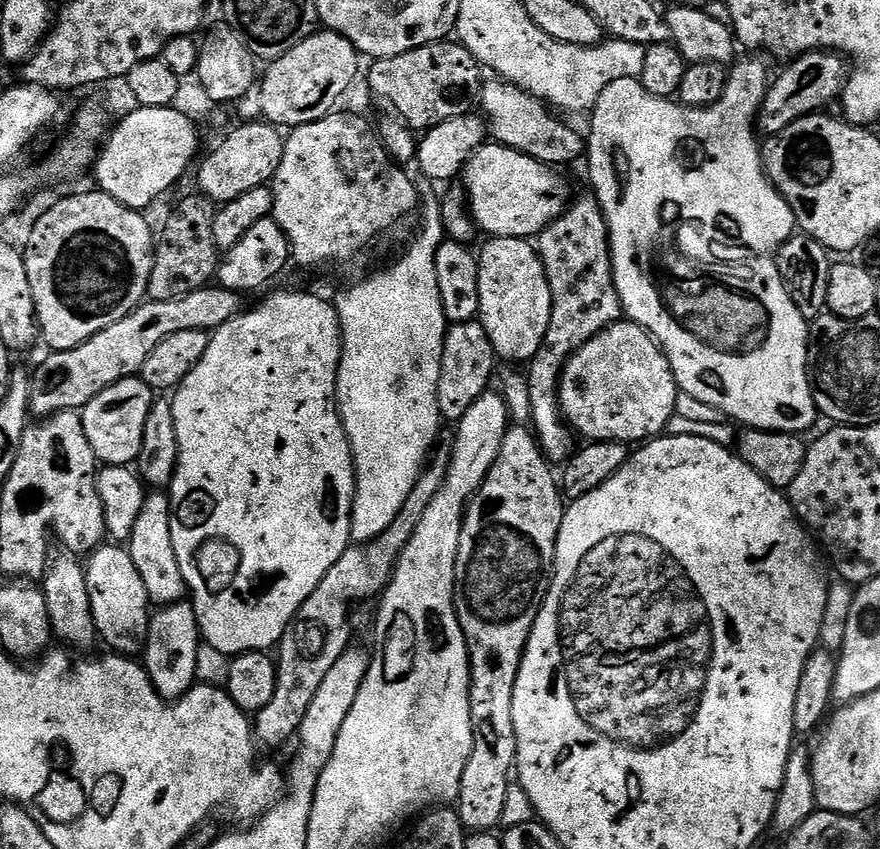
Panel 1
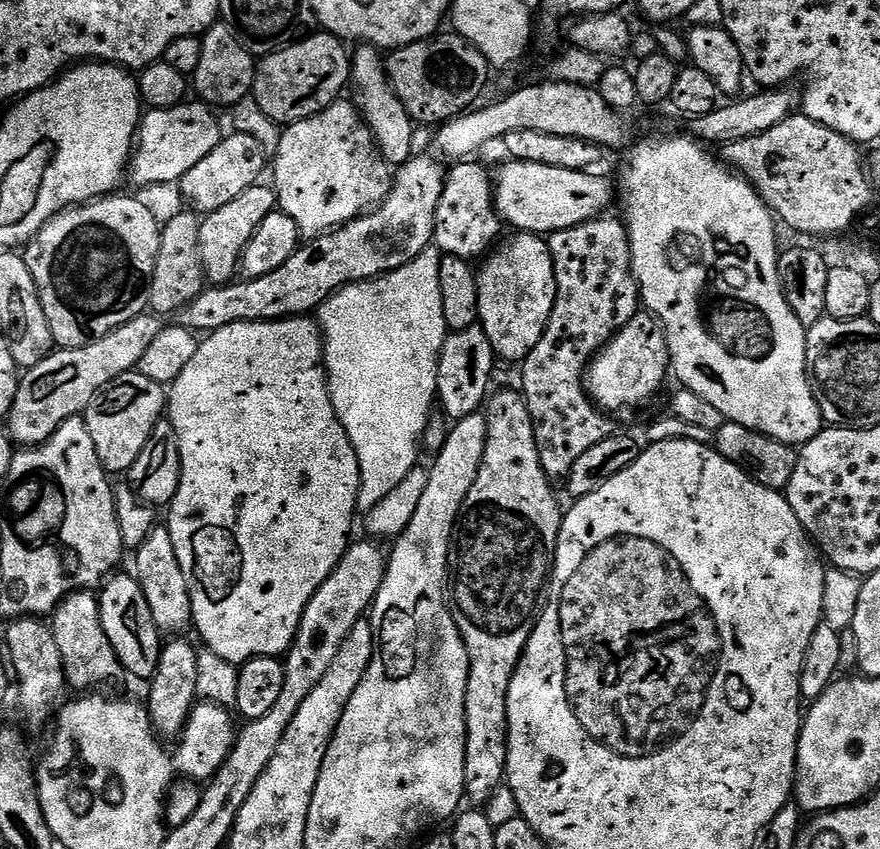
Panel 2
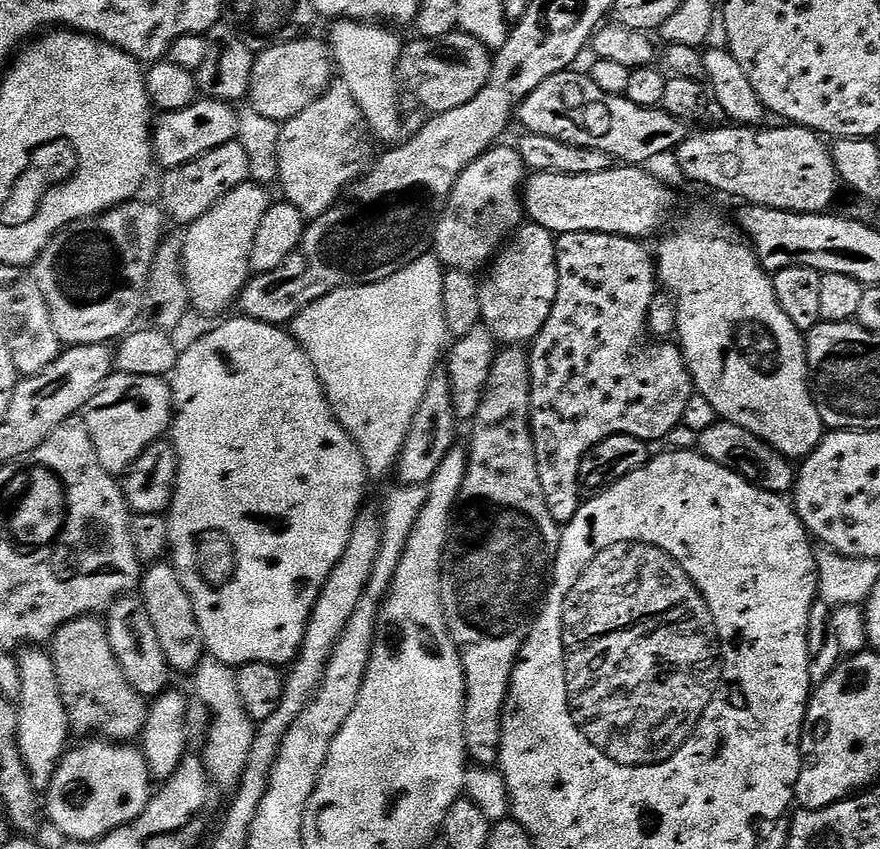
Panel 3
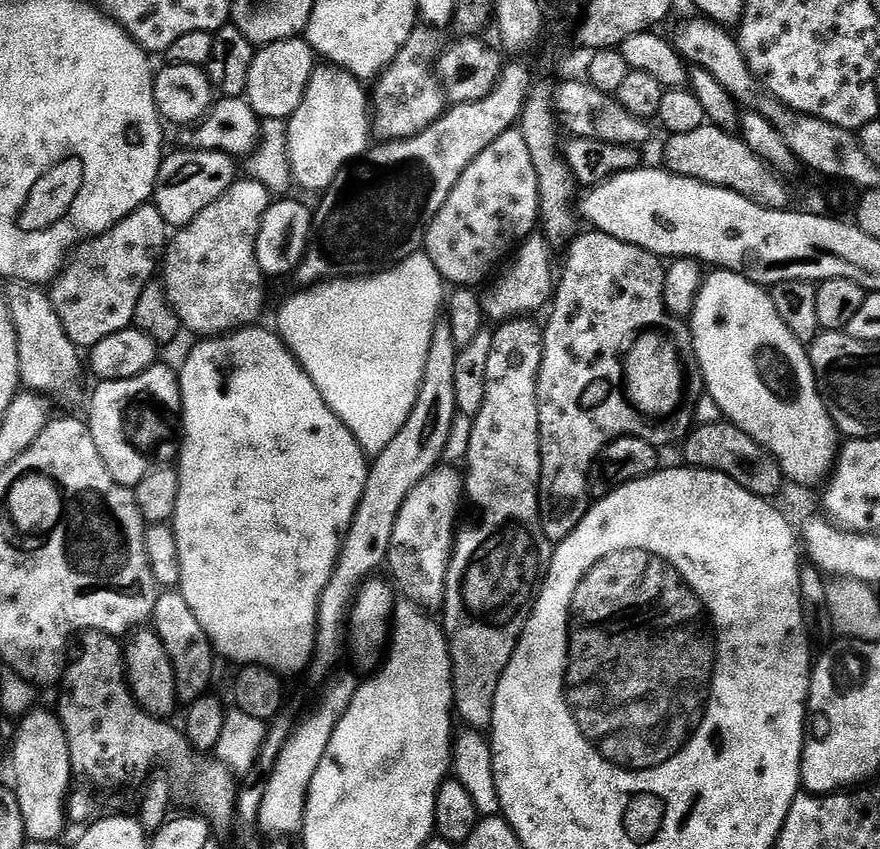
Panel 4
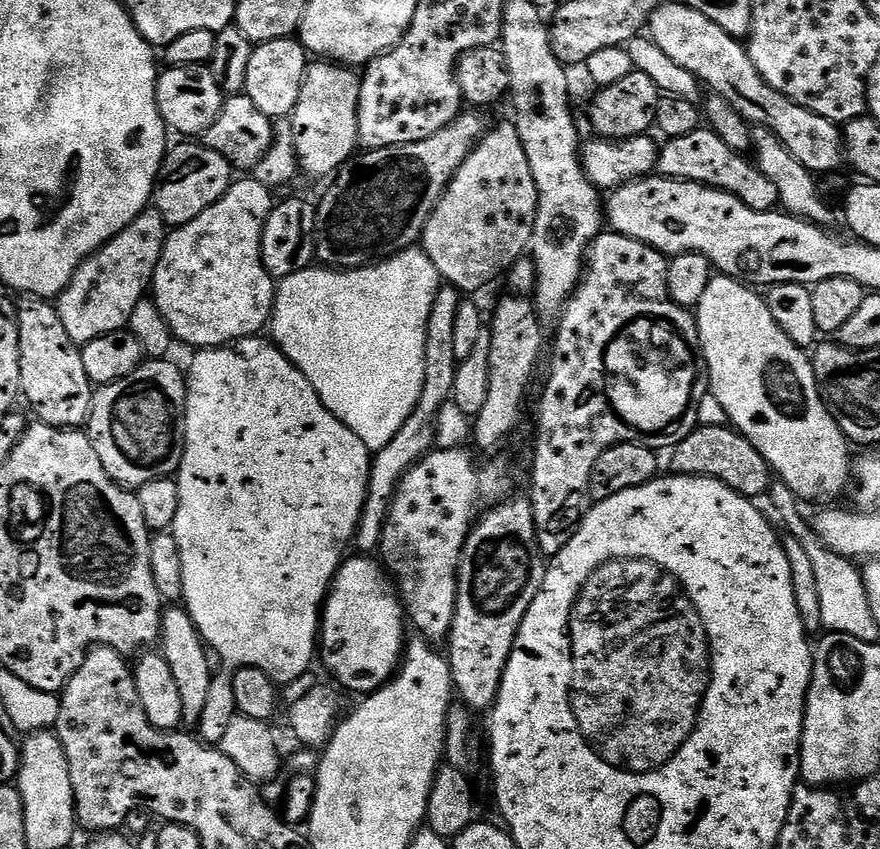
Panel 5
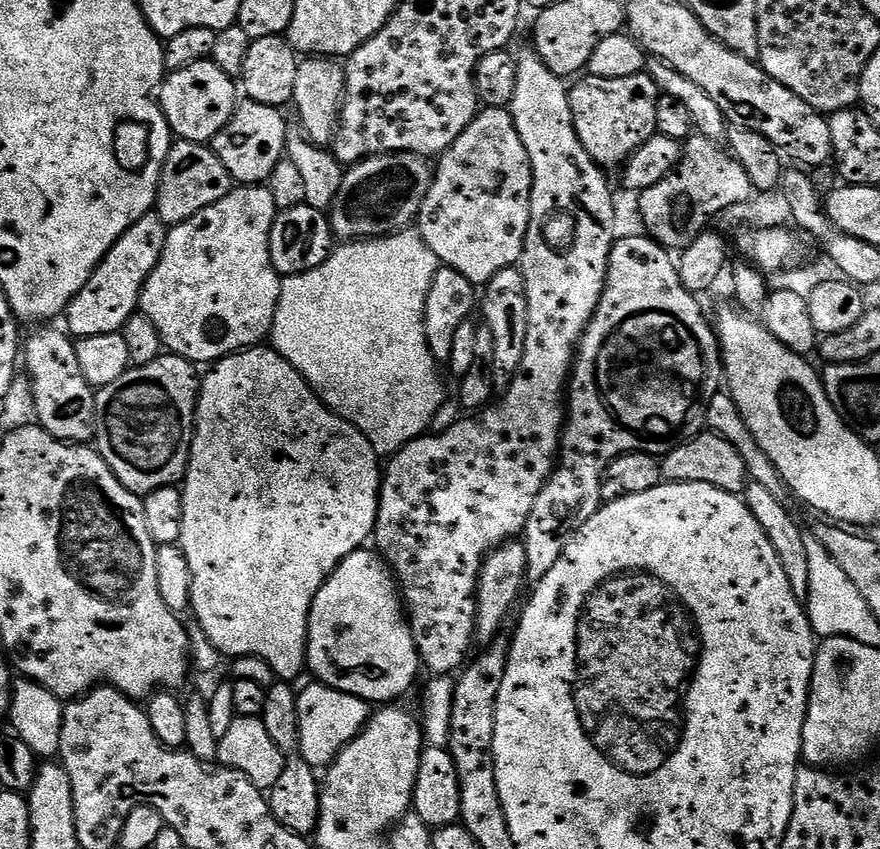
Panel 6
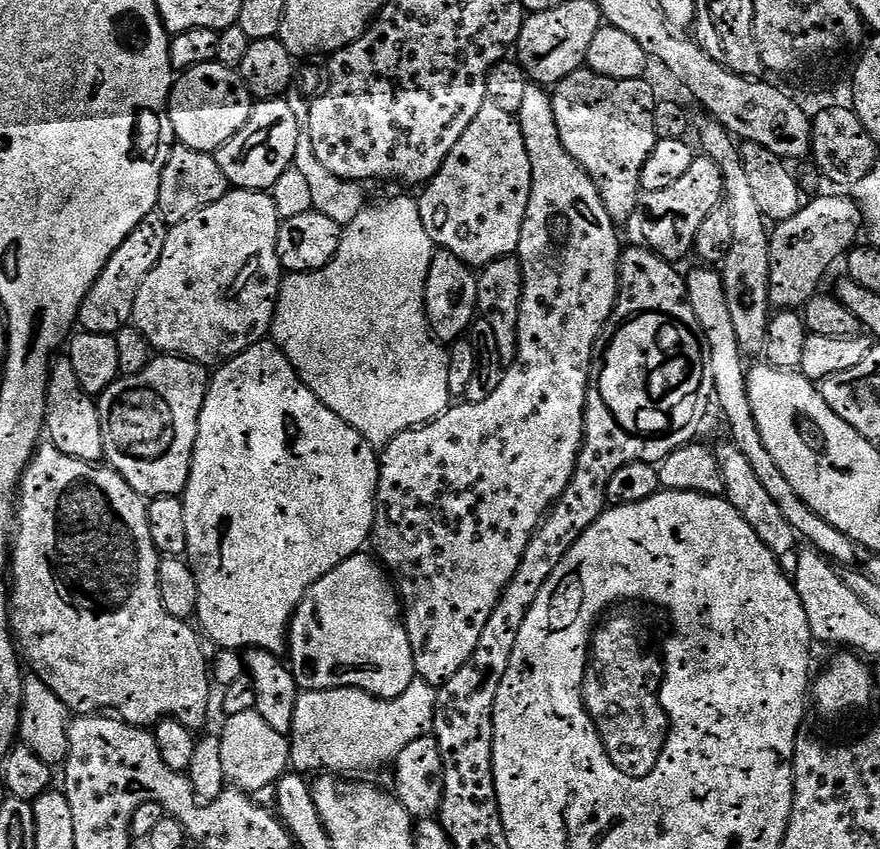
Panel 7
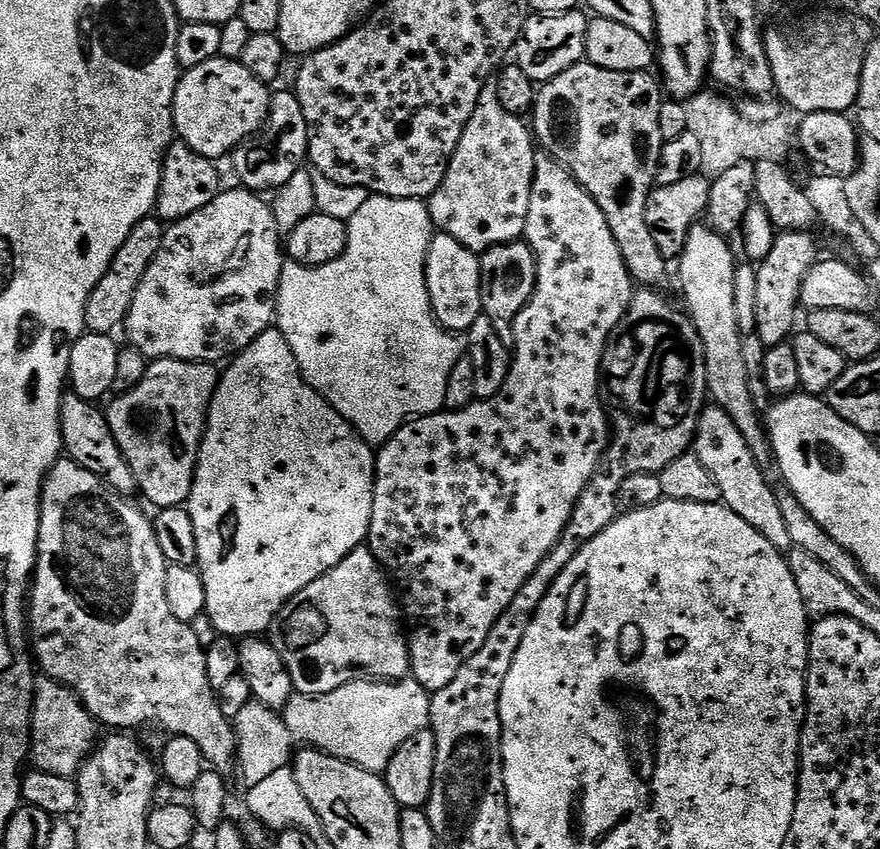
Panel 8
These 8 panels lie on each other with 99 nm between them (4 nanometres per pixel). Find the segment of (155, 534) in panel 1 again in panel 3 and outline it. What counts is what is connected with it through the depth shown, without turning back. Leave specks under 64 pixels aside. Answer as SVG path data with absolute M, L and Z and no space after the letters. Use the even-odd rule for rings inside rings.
M168 562L151 565L143 573L138 592L146 606L146 614L150 614L150 622L154 622L154 631L158 633L158 642L162 646L162 654L166 654L169 668L176 674L195 673L206 655L202 626L198 626L190 594L186 594L175 567Z

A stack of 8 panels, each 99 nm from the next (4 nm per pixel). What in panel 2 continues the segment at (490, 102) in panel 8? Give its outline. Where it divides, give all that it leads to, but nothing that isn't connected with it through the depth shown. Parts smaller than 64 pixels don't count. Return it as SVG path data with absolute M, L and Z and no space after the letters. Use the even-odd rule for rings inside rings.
M480 162L457 163L453 167L456 169L447 173L442 198L438 202L434 237L435 247L441 253L469 262L475 261L475 256L483 257L502 236L502 221L494 203L493 177L490 172L488 176L487 170L476 163Z

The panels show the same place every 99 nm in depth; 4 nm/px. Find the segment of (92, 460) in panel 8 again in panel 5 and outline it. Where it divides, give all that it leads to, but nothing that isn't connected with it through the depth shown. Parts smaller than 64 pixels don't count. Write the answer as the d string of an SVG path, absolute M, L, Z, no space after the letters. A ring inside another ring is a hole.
M21 295L16 325L20 339L20 390L23 399L32 403L35 419L55 428L83 429L92 409L94 385L86 378L86 366L82 366L81 345L66 334L55 303L42 296Z

